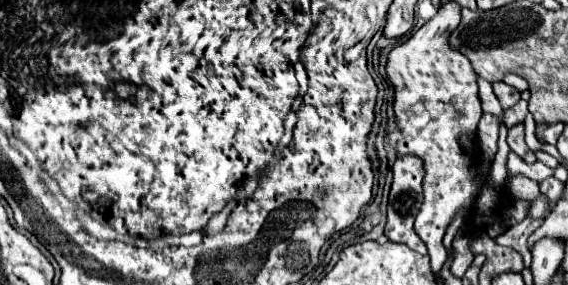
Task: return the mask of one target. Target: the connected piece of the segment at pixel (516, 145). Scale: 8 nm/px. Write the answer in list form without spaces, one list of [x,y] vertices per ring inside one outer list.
[[[519,123],[519,125],[515,125],[515,127],[509,129],[507,143],[509,143],[511,151],[515,151],[523,161],[527,161],[527,163],[537,161],[537,159],[535,159],[535,153],[525,145],[525,131],[523,131],[523,123]]]

